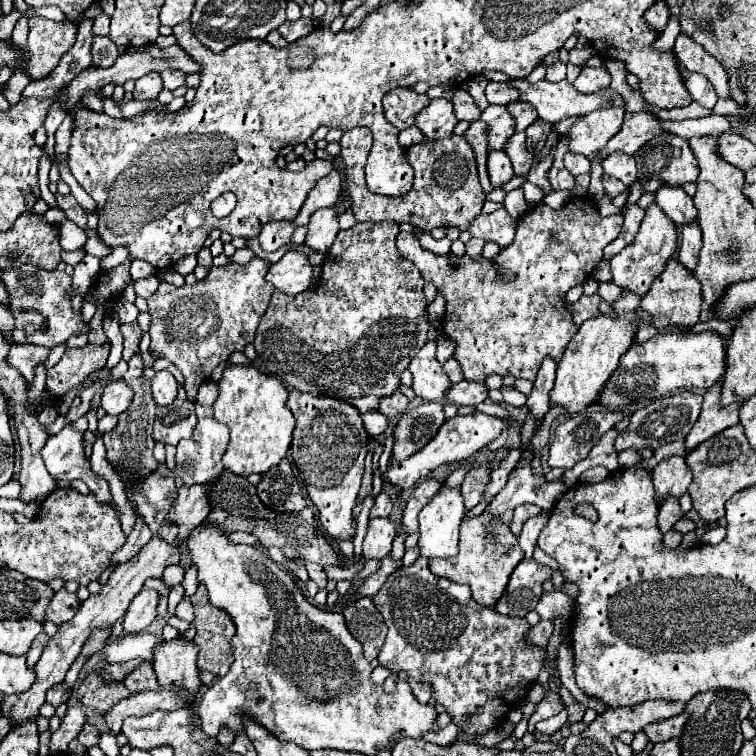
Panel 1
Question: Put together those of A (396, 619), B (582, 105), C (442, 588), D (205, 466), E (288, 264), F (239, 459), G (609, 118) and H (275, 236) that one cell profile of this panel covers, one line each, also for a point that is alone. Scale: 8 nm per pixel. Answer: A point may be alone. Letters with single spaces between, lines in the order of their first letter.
A C
B
D
E
F
G
H

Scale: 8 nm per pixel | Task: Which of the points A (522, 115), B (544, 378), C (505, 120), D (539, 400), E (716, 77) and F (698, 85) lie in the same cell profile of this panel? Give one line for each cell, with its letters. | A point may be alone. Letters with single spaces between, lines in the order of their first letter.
A
B D
C
E
F

